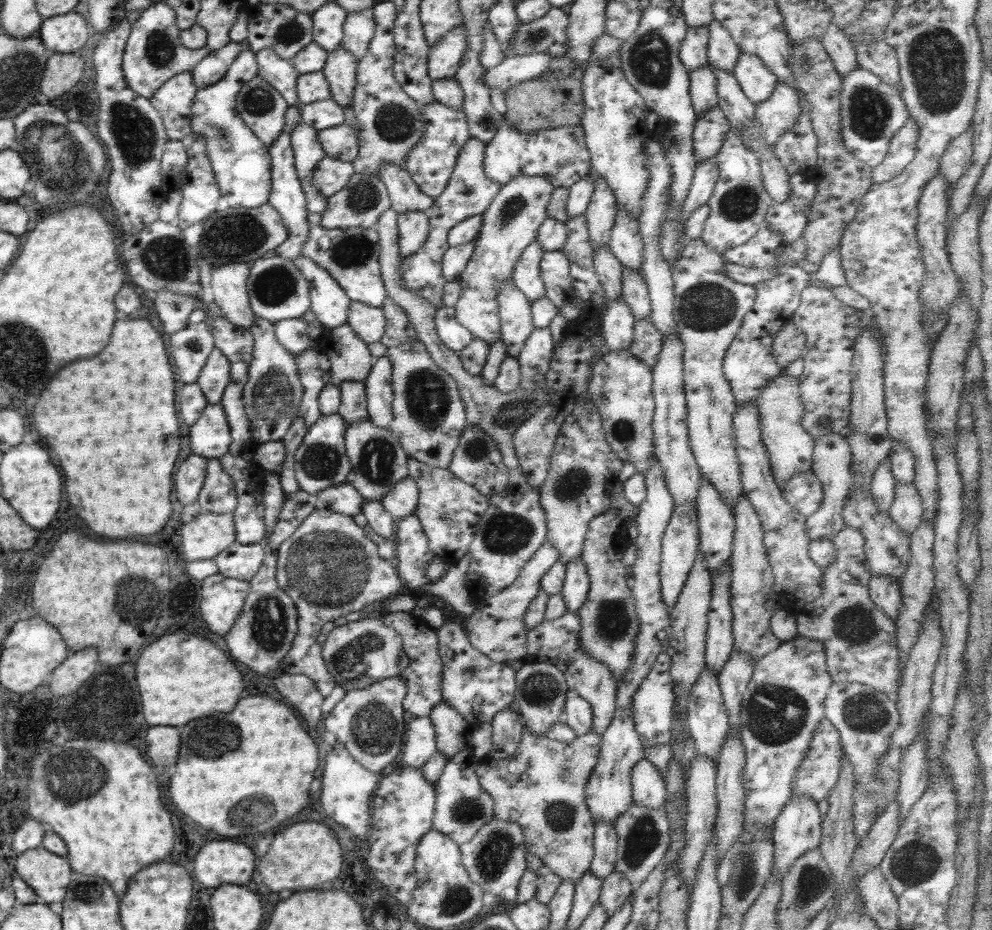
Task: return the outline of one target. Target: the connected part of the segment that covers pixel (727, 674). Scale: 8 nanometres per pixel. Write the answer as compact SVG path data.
M733 650L717 676L729 723L736 729L739 729L743 692L747 689L757 660L741 650Z

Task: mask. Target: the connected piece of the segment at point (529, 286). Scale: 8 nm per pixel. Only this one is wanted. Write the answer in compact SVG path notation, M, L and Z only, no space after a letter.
M538 241L531 242L514 265L512 281L528 300L545 295L546 289L541 277L542 248Z

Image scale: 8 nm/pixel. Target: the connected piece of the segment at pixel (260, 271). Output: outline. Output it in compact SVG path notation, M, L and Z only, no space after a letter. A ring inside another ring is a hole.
M282 256L257 258L249 271L246 288L255 316L275 323L288 318L300 319L311 310L309 282L292 261Z

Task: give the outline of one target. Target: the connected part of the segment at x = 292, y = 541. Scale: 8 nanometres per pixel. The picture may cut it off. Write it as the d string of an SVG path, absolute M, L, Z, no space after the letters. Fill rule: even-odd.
M315 509L301 526L279 546L275 577L278 587L293 600L297 610L297 633L288 654L282 659L284 673L303 674L313 680L324 696L322 713L329 715L344 697L345 691L328 672L321 645L316 641L322 626L351 610L385 606L402 592L404 582L394 561L378 555L378 545L352 517L334 510Z

